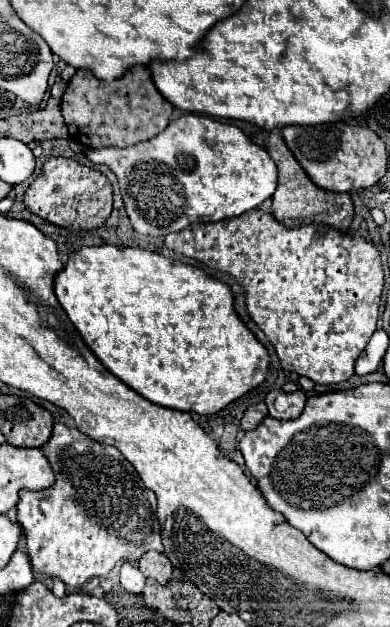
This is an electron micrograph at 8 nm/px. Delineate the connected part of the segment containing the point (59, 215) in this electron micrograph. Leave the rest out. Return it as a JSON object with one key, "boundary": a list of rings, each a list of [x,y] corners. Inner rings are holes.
{"boundary":[[[51,157],[45,161],[37,179],[25,191],[25,207],[41,219],[71,229],[71,231],[93,231],[101,227],[111,215],[113,187],[99,171],[77,163],[75,159]]]}

